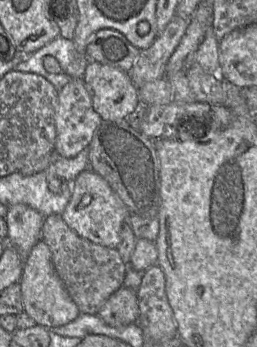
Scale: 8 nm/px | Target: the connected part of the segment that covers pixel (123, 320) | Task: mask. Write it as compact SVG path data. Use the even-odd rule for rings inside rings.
M121 286L102 305L97 315L109 326L122 327L138 323L137 291Z

